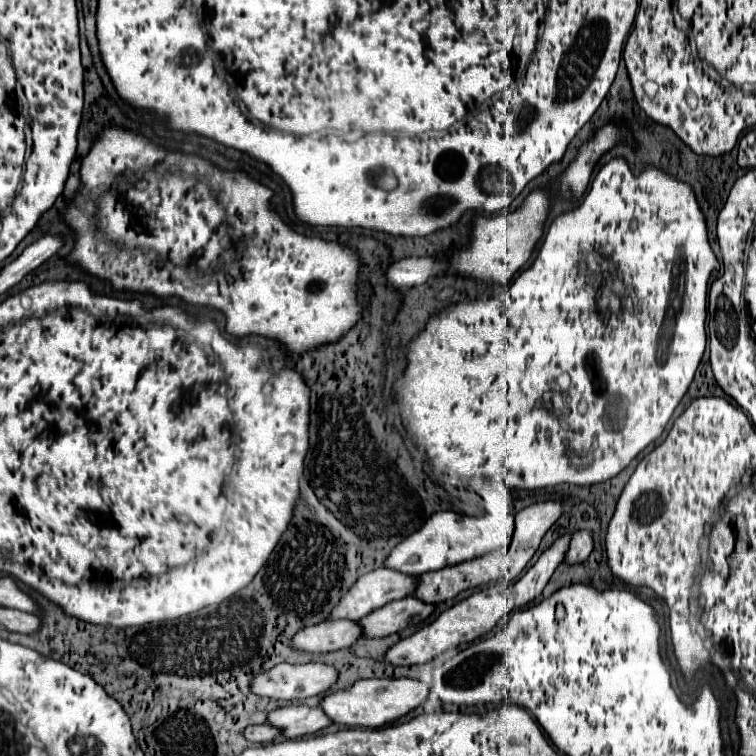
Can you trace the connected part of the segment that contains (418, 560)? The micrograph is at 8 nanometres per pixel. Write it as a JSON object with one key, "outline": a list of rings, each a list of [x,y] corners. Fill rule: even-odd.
{"outline":[[[438,511],[430,515],[430,519],[412,535],[408,535],[402,543],[398,543],[384,561],[384,567],[394,571],[402,571],[404,575],[422,575],[428,571],[438,571],[466,559],[474,559],[486,555],[494,549],[508,547],[514,533],[514,515],[506,521],[492,521],[490,517],[466,517],[454,511]]]}

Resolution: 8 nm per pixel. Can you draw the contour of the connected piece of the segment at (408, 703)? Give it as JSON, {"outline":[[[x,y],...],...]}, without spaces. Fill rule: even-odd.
{"outline":[[[360,679],[346,689],[338,689],[320,699],[320,709],[332,723],[350,727],[382,727],[396,721],[414,707],[422,705],[428,695],[428,685],[416,679]]]}

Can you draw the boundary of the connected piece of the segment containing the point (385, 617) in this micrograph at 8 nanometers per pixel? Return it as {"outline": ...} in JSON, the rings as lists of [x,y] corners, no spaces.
{"outline":[[[404,597],[400,601],[392,601],[380,609],[374,609],[364,619],[358,621],[362,627],[362,637],[376,639],[376,637],[388,637],[392,633],[402,631],[410,623],[424,621],[434,611],[434,605],[418,603],[418,599]]]}

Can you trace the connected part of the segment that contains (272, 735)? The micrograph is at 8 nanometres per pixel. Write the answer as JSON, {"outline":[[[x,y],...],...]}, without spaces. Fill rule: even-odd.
{"outline":[[[250,725],[242,731],[244,739],[248,739],[250,743],[270,743],[278,737],[278,729],[270,727],[270,725]]]}

